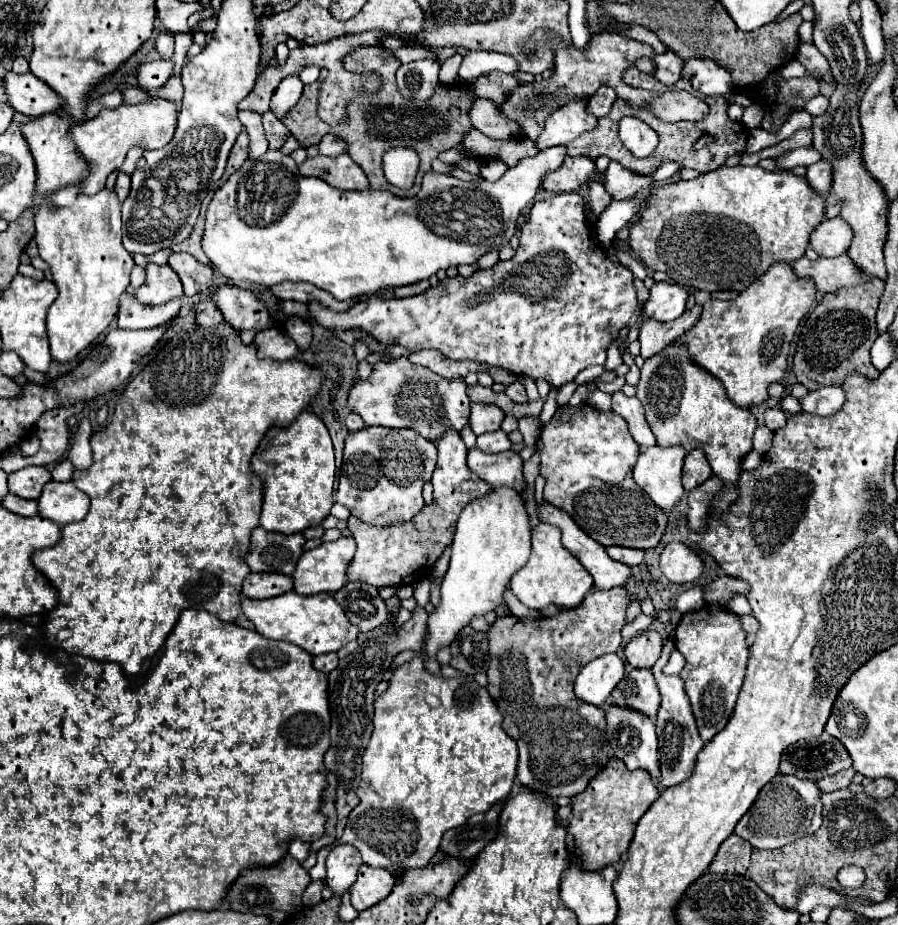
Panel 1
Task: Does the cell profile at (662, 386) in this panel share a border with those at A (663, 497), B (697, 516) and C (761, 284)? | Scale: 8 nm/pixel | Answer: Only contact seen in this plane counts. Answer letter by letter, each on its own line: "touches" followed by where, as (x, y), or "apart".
A: touches (672, 446)
B: touches (716, 491)
C: touches (711, 375)

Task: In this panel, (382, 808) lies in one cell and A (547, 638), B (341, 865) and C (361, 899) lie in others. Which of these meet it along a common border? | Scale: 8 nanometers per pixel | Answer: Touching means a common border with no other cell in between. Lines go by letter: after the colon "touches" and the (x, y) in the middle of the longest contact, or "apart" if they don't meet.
A: touches (505, 731)
B: touches (357, 851)
C: touches (379, 867)

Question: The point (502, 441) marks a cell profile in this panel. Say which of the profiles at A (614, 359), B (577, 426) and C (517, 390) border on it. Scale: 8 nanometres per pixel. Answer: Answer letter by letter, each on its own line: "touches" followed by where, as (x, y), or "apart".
A: apart
B: apart
C: apart

